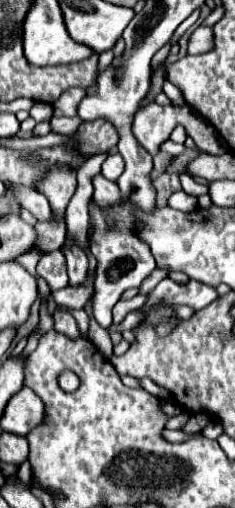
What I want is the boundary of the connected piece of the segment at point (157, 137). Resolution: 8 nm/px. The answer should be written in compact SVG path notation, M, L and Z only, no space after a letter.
M152 104L144 106L142 110L136 112L134 122L132 122L134 138L152 156L156 156L160 152L160 146L169 139L174 126L178 126L176 108L172 108L174 110L174 118L166 118L166 116L160 118L160 116L156 116L156 108L158 106L152 106Z

